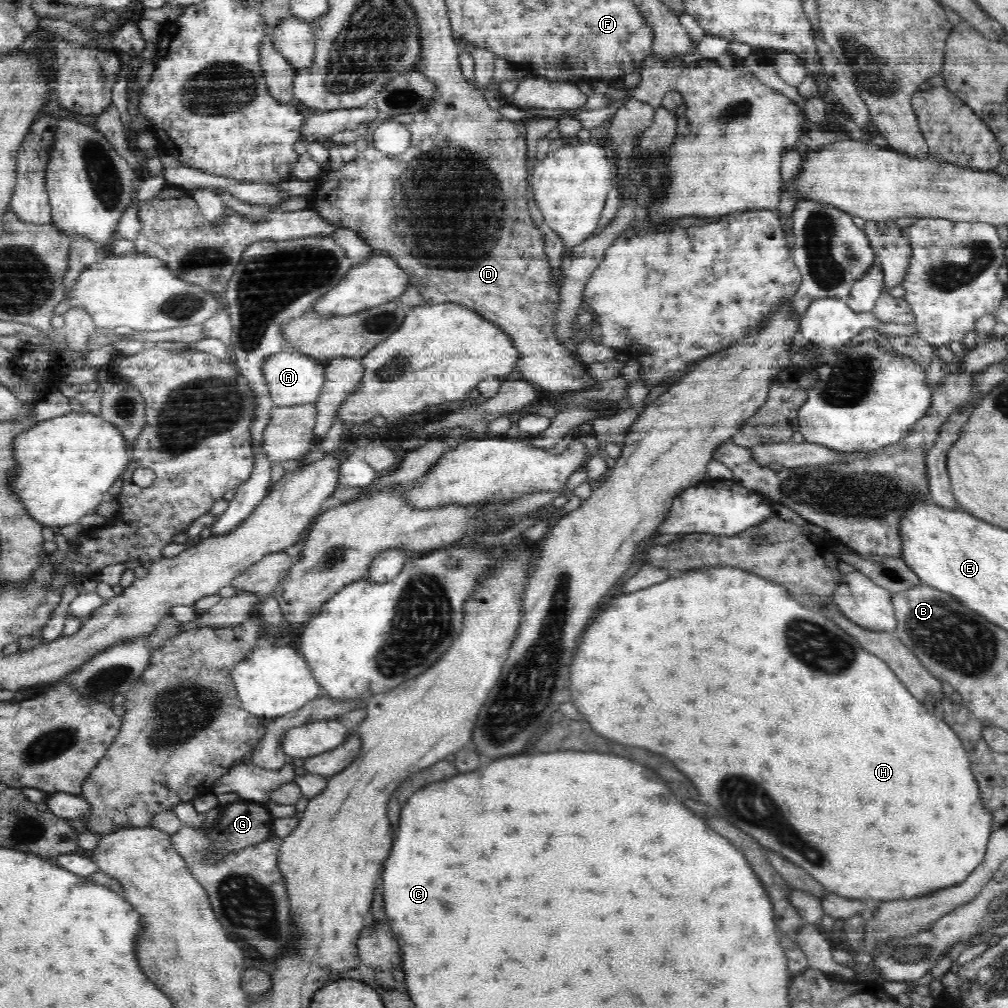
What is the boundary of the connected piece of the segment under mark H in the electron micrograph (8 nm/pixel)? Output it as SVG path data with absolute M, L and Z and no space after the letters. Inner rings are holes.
M738 566L686 571L678 578L604 600L594 622L581 635L571 662L569 680L570 701L598 734L622 744L648 748L674 760L694 782L698 792L702 792L704 800L720 812L720 816L756 838L762 848L766 846L804 868L827 892L849 899L879 902L896 898L914 899L918 895L960 884L984 860L992 834L992 814L981 804L981 791L969 756L955 730L925 709L884 660L864 650L856 638L824 616L821 608L804 605L787 588L760 576L746 574L744 570L738 570ZM678 600L684 600L682 606L686 610L676 610ZM684 726L694 726L692 730L696 732L676 732L684 730Z

